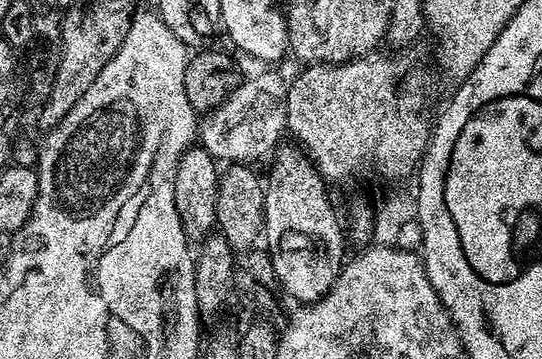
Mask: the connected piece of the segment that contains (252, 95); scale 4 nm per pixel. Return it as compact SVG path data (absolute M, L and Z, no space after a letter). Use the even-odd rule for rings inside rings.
M266 71L255 79L244 79L222 104L203 114L197 124L197 142L215 161L226 159L227 164L253 164L253 159L269 156L279 146L281 135L286 131L287 80L282 80L274 71Z

